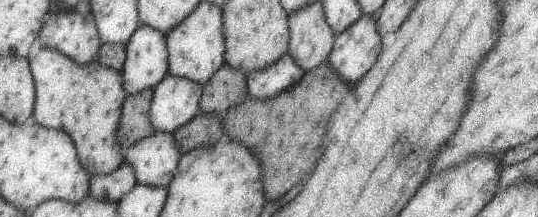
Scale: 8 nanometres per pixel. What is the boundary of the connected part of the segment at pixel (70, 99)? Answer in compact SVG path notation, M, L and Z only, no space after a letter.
M43 46L29 61L36 91L32 121L43 127L65 130L75 144L78 158L87 174L114 172L125 159L118 140L122 105L128 96L122 82L122 72L103 66L97 59L78 64L64 53L47 46Z

